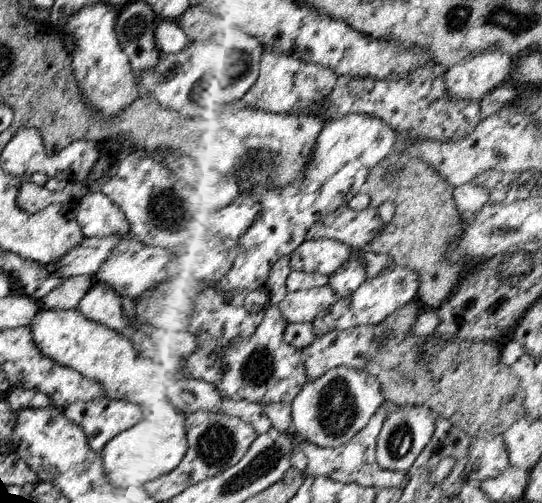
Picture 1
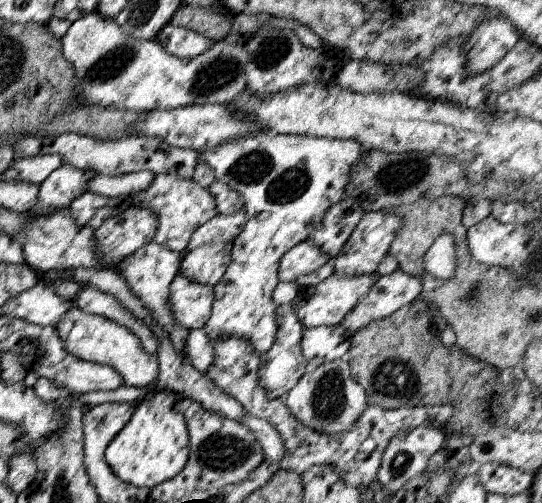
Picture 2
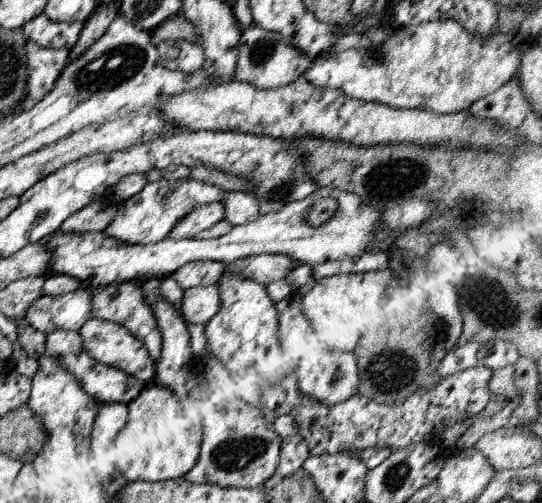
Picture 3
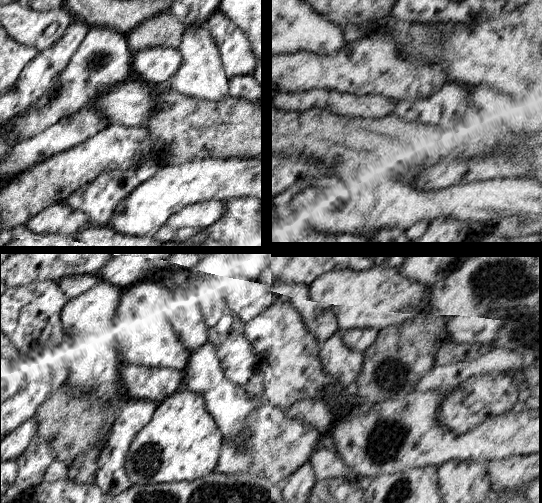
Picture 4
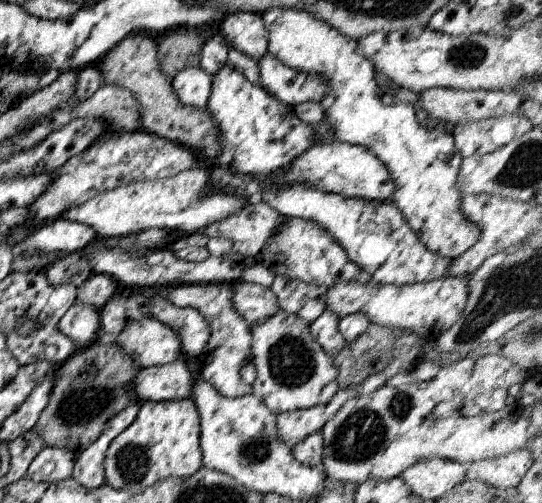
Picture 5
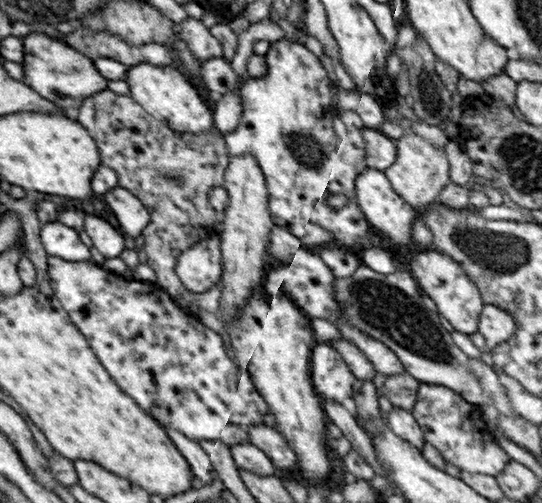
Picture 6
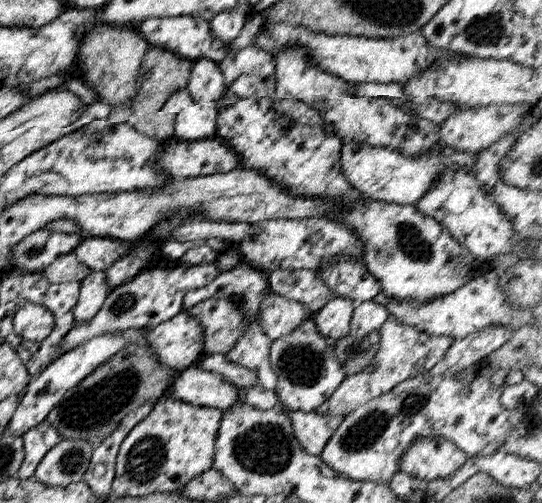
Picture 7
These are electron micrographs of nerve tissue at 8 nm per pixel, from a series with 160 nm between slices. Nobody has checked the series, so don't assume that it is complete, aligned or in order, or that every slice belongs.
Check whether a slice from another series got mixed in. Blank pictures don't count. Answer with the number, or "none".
6

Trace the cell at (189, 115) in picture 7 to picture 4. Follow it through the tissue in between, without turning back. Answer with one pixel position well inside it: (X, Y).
(154, 66)

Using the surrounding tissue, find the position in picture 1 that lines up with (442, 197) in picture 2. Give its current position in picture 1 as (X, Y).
(443, 191)

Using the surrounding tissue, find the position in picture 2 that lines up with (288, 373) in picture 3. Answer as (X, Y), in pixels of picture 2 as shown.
(284, 379)

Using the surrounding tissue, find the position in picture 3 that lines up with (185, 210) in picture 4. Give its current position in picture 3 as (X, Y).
(207, 218)

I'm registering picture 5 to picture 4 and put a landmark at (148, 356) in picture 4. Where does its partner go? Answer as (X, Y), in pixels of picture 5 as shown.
(130, 356)

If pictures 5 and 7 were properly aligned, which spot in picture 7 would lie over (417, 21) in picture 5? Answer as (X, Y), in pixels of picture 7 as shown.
(407, 23)

